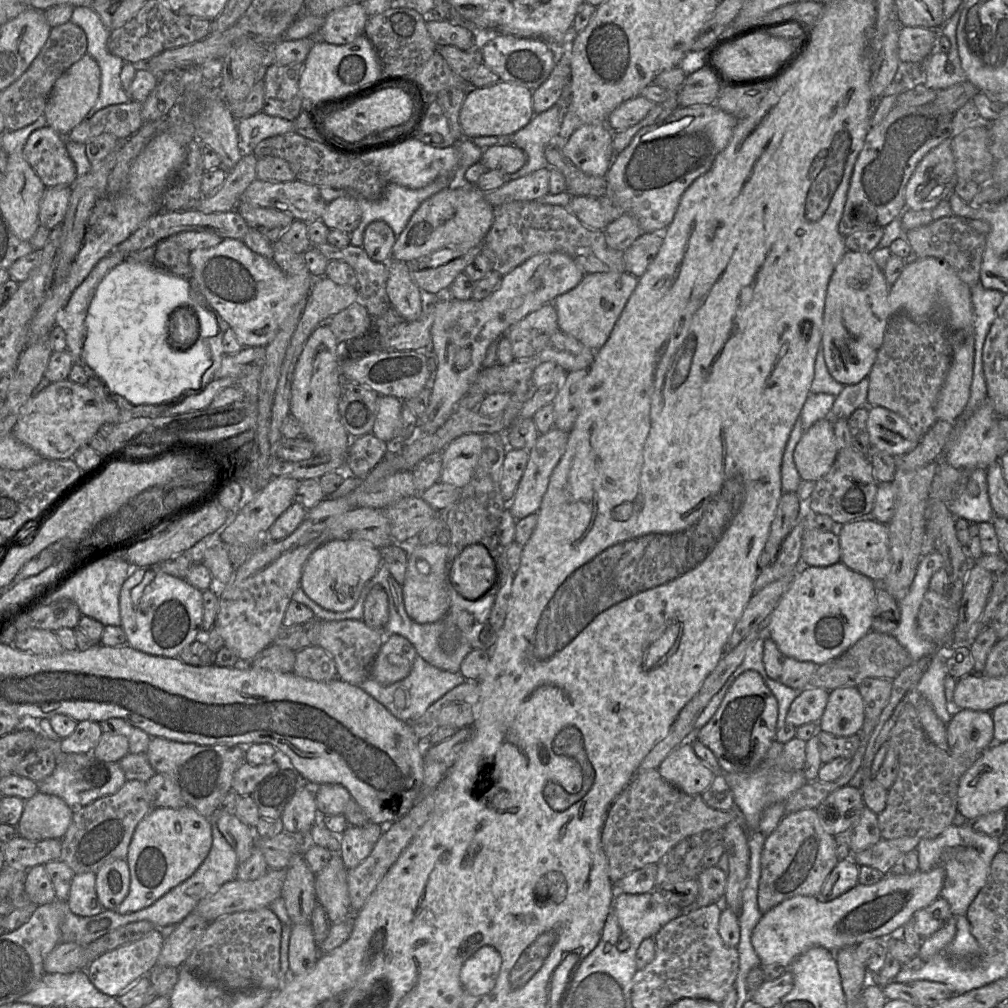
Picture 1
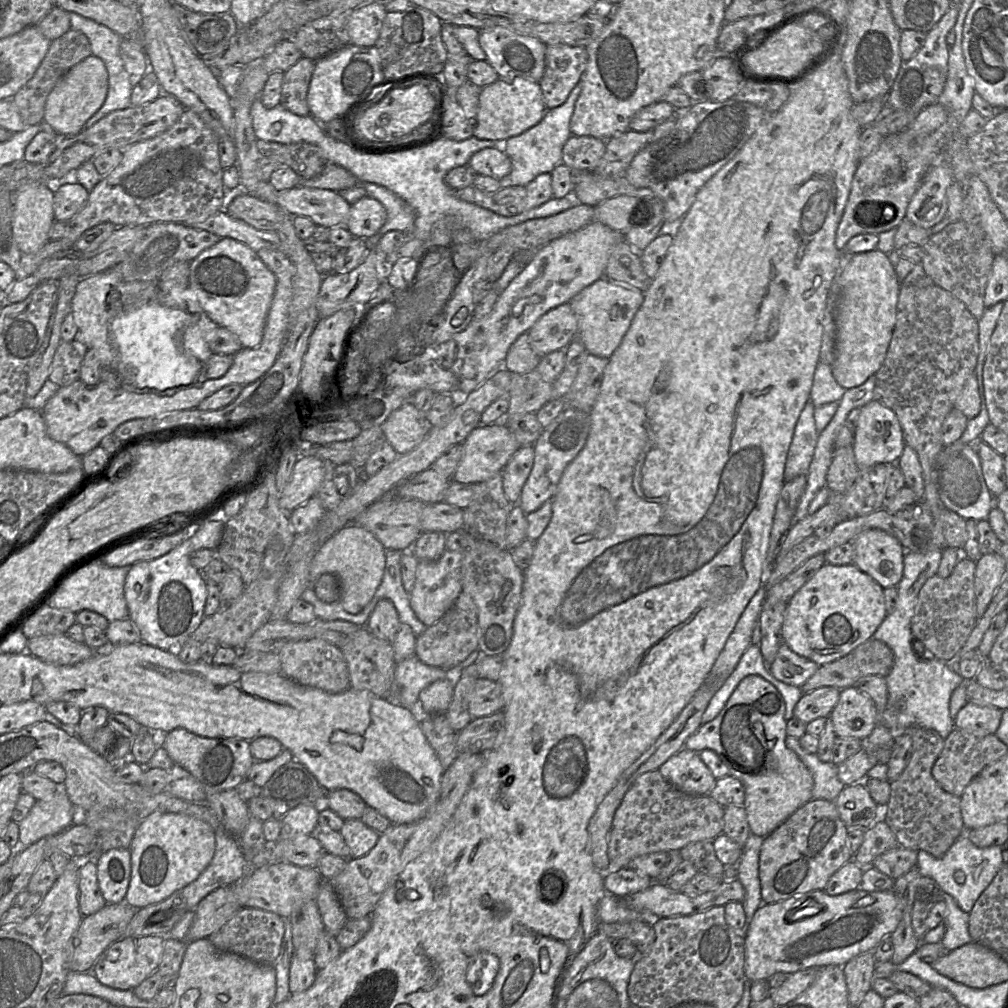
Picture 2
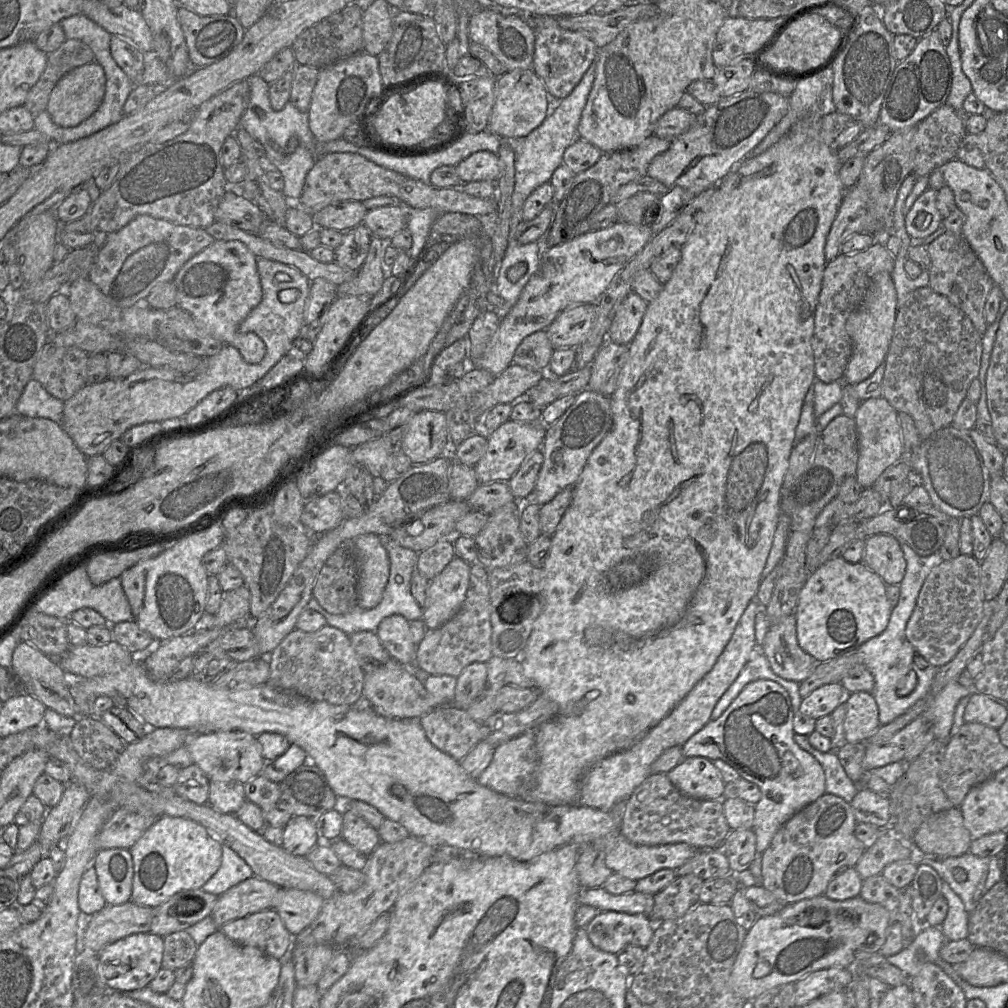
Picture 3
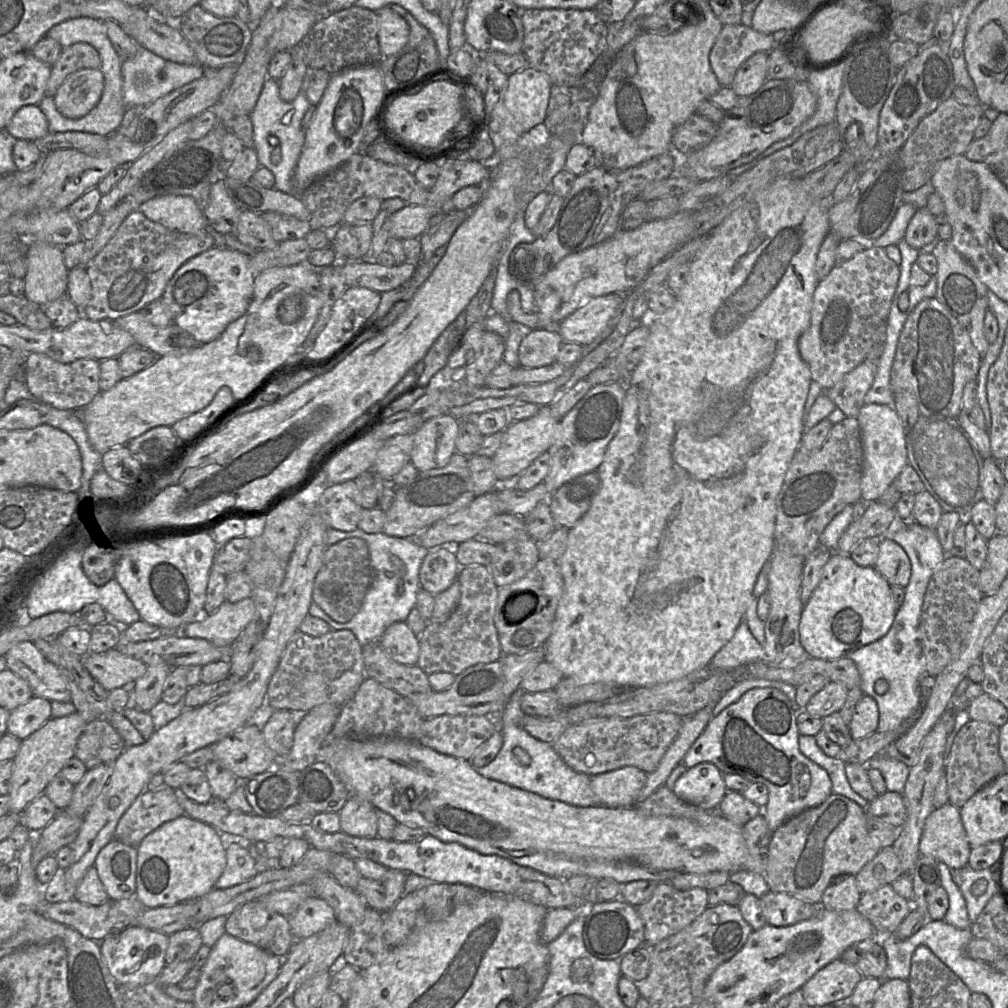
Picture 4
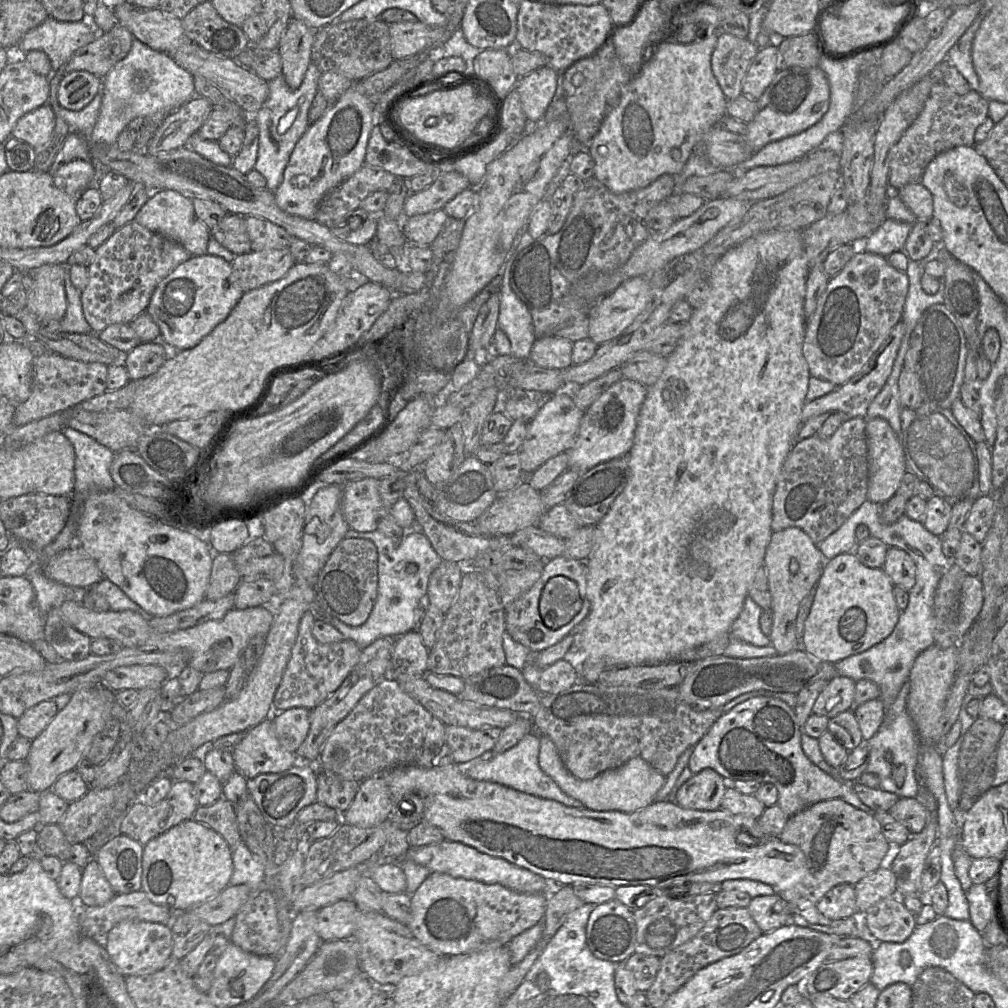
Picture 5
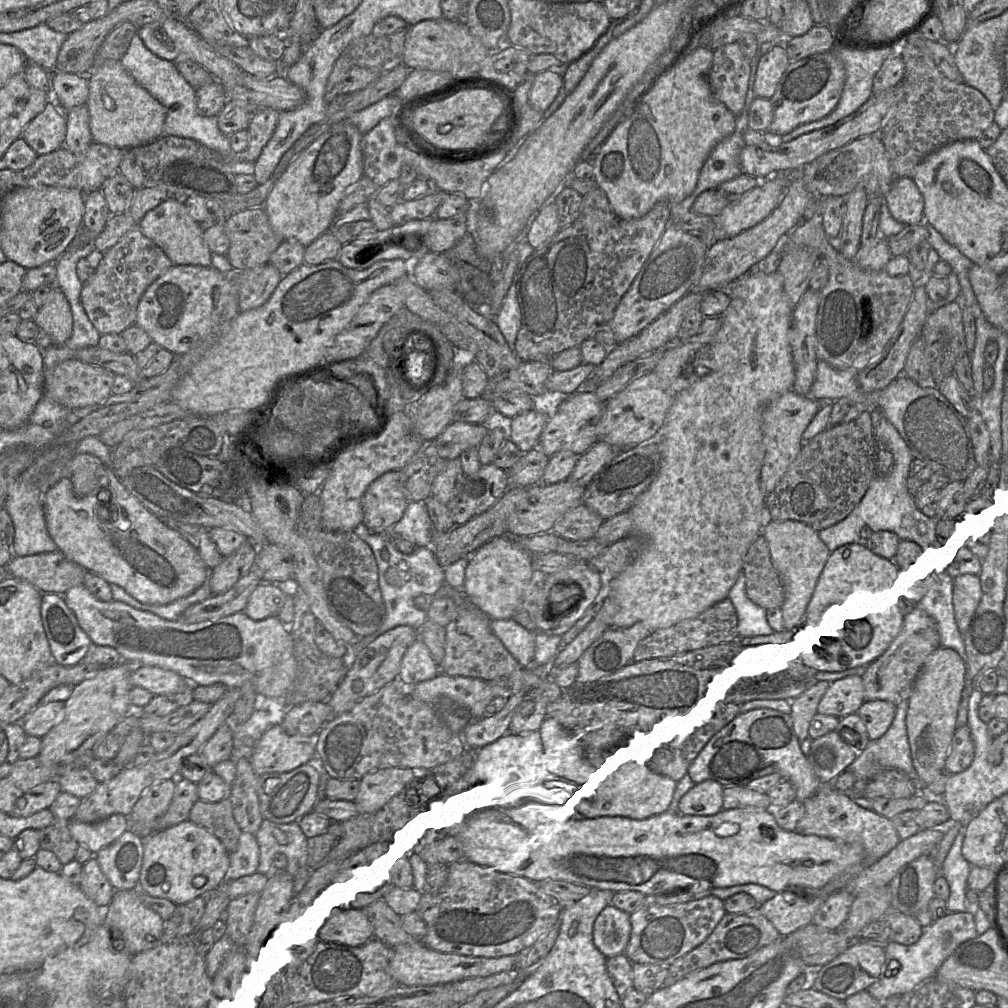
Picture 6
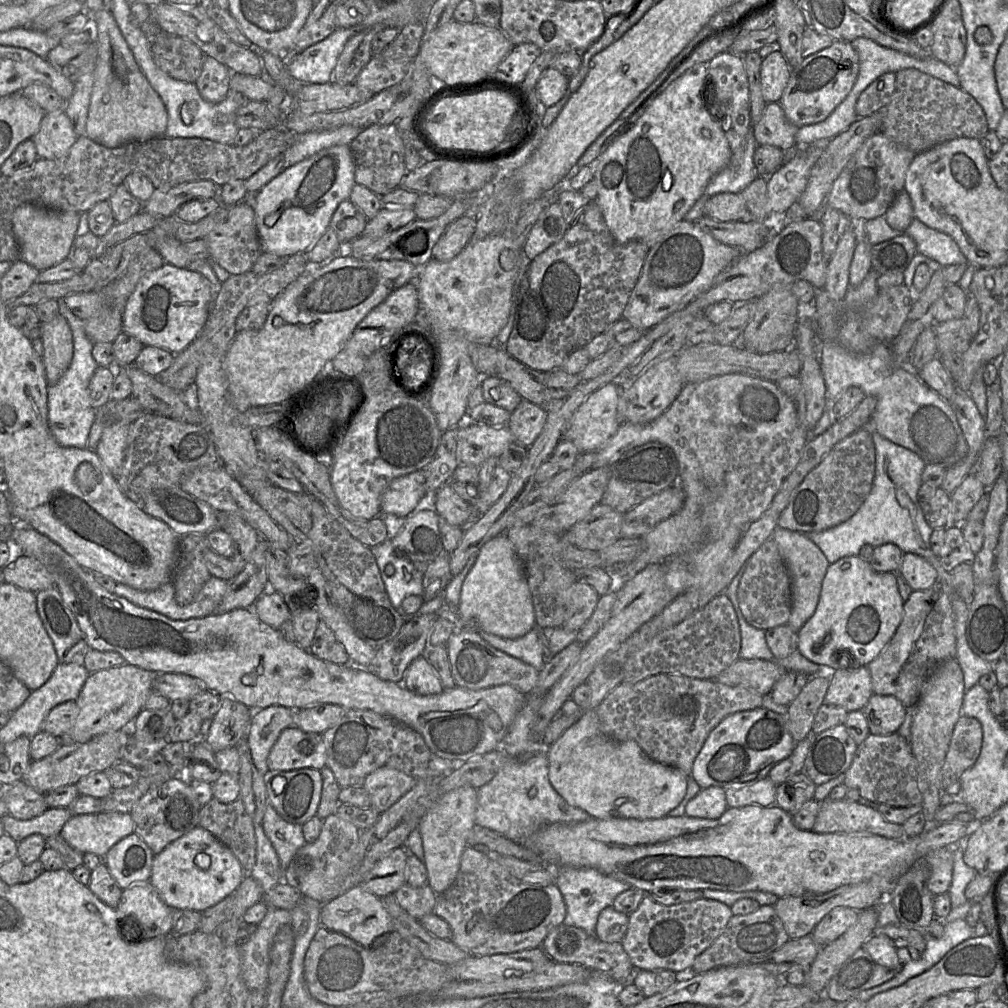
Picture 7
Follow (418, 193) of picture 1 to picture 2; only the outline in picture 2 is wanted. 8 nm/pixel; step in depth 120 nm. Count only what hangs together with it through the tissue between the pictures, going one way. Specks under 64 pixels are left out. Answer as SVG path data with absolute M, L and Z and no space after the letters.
M365 182L362 186L367 196L378 200L387 211L387 221L379 232L366 240L369 249L376 248L382 235L391 230L411 233L414 225L414 211L395 193L375 183Z

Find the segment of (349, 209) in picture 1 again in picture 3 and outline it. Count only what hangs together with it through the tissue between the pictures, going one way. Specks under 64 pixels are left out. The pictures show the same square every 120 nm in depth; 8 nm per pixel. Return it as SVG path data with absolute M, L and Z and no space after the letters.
M402 204L378 207L368 210L363 224L373 237L391 240L398 232L406 229L407 212Z

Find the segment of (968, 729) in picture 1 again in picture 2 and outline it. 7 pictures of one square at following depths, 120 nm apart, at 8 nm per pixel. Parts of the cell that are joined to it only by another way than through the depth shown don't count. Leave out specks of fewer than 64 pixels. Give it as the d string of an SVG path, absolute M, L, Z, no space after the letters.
M967 701L958 711L954 721L954 727L965 730L976 736L995 734L1000 725L1002 710L980 706Z

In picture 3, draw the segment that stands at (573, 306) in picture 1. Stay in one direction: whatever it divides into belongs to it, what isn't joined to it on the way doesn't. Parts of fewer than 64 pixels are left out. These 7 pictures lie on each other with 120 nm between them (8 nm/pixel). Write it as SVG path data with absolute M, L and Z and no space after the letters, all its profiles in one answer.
M634 291L629 292L616 310L607 340L629 345L635 337L646 312L648 303Z

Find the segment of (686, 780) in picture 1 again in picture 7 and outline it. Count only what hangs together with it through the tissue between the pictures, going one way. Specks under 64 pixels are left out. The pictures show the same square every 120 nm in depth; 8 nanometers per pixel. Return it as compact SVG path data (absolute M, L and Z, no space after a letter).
M710 786L701 789L686 805L685 814L693 818L718 819L728 808L725 789Z

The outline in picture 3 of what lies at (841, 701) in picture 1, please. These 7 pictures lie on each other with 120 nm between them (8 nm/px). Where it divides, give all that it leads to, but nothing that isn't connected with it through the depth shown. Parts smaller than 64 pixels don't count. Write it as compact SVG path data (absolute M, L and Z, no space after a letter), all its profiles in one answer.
M868 691L848 693L845 702L846 741L849 743L865 742L880 727L877 703Z

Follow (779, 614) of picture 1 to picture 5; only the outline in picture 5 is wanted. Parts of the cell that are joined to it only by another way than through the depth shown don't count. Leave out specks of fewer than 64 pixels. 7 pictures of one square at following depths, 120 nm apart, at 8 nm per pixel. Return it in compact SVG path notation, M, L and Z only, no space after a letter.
M854 552L827 560L804 622L801 647L818 660L837 663L881 642L893 631L901 612L893 587L882 568L865 566Z

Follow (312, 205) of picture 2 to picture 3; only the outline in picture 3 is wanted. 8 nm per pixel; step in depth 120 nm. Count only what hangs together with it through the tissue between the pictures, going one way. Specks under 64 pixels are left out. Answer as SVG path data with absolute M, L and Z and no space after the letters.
M356 200L332 203L312 214L317 228L346 232L360 224L368 212L365 205Z

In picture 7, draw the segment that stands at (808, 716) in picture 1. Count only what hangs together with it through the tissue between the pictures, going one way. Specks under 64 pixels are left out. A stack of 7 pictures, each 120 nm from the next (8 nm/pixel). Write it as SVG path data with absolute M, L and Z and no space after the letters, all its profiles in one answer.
M866 666L839 669L830 676L824 704L844 708L847 712L861 710L873 695L871 675Z

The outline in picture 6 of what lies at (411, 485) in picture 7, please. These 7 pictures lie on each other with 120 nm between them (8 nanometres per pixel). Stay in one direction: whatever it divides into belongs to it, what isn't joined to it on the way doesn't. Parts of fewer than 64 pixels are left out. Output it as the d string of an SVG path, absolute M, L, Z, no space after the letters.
M400 470L381 475L362 497L363 526L374 533L385 533L402 518L408 502Z

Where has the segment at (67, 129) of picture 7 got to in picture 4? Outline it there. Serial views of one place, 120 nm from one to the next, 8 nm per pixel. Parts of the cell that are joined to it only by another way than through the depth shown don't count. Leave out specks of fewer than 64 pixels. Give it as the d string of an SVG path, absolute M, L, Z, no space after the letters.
M38 105L18 109L5 127L15 140L35 141L49 133L48 121Z

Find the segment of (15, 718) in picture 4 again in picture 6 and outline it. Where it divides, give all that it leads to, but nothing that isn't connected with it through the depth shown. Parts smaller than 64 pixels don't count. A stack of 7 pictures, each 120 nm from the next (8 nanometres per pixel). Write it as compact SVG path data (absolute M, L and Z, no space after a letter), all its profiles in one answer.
M64 702L38 704L22 721L27 736L42 738L63 717Z

